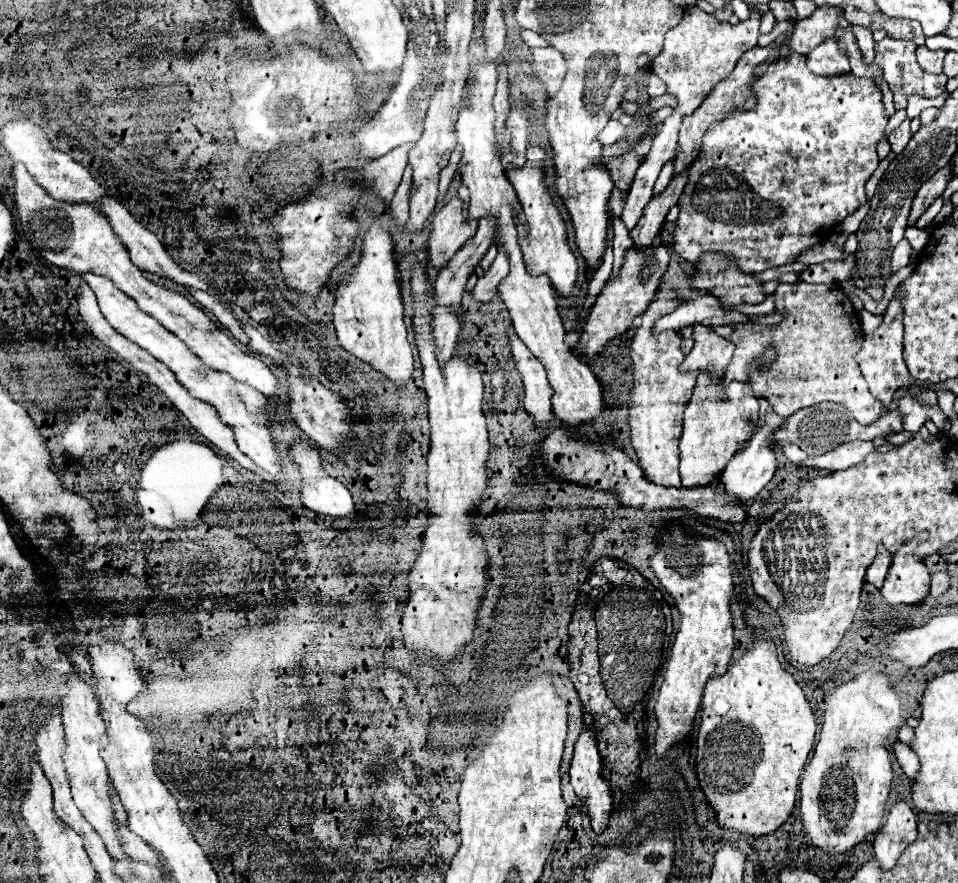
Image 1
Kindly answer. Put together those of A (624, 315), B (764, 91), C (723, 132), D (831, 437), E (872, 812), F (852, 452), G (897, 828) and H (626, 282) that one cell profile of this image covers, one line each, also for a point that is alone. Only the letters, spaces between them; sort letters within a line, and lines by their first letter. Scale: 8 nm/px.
A H
B C
D
E
F
G

